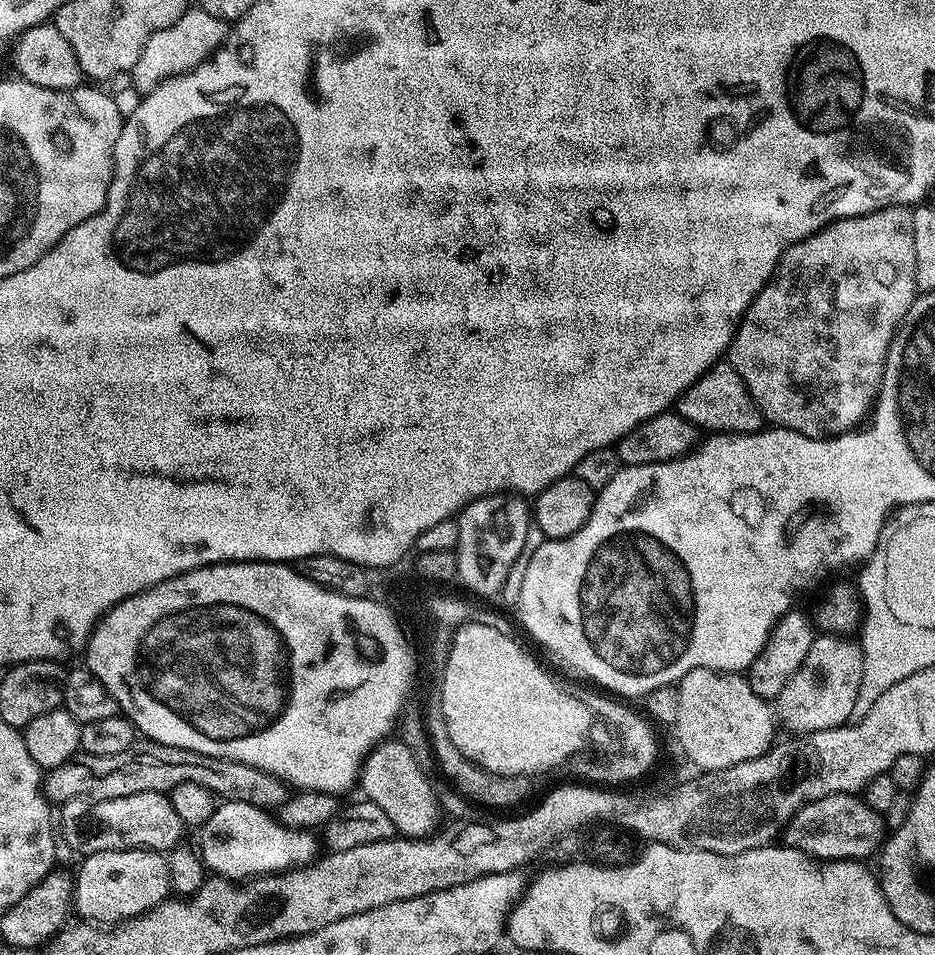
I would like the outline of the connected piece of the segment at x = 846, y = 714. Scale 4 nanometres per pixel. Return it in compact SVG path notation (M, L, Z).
M820 634L806 654L806 662L794 670L790 682L782 686L782 694L774 701L779 719L793 728L793 733L807 734L818 730L840 728L853 719L854 702L858 702L858 686L862 686L864 651L855 639L844 634Z

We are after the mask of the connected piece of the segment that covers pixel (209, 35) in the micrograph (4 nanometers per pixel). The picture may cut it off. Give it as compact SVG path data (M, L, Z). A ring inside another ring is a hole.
M189 7L188 11L174 22L174 26L166 26L154 34L146 42L142 54L138 56L138 62L134 62L130 79L140 94L153 92L164 80L171 76L181 76L192 72L206 60L211 60L214 53L229 39L230 24L221 16L216 16L207 7Z

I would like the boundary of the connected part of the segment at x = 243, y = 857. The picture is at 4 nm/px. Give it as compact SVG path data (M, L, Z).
M233 800L221 803L216 813L198 829L198 853L205 869L217 877L233 882L249 878L271 877L273 874L308 866L317 859L316 840L311 831L288 828L275 815L263 808Z

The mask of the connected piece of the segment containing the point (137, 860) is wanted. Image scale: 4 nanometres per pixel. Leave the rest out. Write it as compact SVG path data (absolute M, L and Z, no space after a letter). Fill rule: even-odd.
M149 848L102 850L98 854L84 856L81 861L80 869L74 872L74 912L75 915L85 916L88 919L85 921L100 926L116 926L149 912L169 899L168 857L163 852L152 852Z

